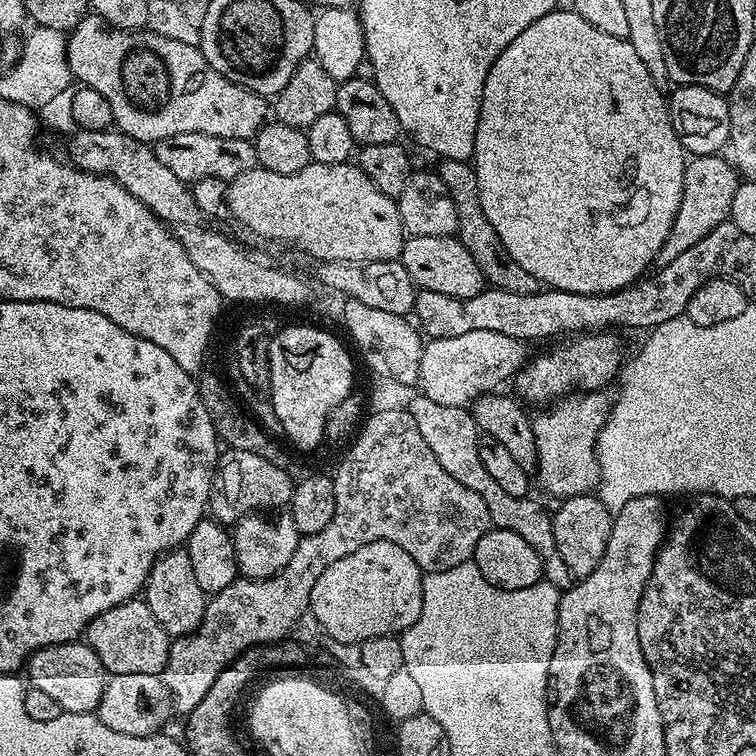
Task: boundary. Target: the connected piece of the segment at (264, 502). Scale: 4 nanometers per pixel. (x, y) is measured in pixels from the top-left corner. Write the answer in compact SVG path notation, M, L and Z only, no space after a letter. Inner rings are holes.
M228 448L221 451L216 461L216 476L212 479L212 489L208 499L208 512L211 519L225 526L235 526L237 522L247 516L260 514L265 510L280 510L291 505L294 480L293 477L288 477L288 474L290 474L288 468L274 466L266 458L258 454L250 454L250 450Z

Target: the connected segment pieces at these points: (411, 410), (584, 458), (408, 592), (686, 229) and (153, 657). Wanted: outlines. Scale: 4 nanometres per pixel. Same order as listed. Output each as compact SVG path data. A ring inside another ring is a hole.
M416 394L406 410L414 418L418 426L418 434L426 438L426 446L442 462L442 470L450 474L466 490L474 490L486 502L486 510L492 516L492 524L497 528L509 528L518 535L528 538L534 537L540 528L540 508L536 504L527 504L529 501L524 498L518 499L514 494L506 494L494 478L490 478L490 473L486 466L482 466L482 454L480 453L481 433L476 426L476 420L472 417L471 411L467 407L455 408L454 406L442 406L442 402L430 402L423 394Z
M604 390L569 394L545 407L540 417L532 420L536 439L536 468L540 472L540 484L555 498L582 496L591 493L600 483L600 463L596 457L596 443L600 431L610 415L610 396Z
M370 542L346 558L338 558L314 582L310 616L324 627L324 636L363 644L370 638L403 634L422 614L425 573L394 542Z
M720 154L715 156L692 156L685 163L682 202L678 206L678 214L674 218L674 226L670 226L670 234L666 234L666 242L662 246L662 250L658 250L656 255L655 263L657 265L674 262L674 258L678 258L678 254L682 254L685 250L690 250L690 246L694 246L694 242L706 238L706 234L710 234L710 230L714 230L714 226L725 223L729 219L732 203L734 202L734 194L738 187L738 172L727 159L724 161L722 157L723 155Z
M133 598L106 610L88 624L86 643L98 654L105 673L154 674L159 677L168 661L170 637L150 614L150 606L143 598Z

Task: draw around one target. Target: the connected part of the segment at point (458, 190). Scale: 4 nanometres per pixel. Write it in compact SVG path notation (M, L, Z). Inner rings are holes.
M441 159L439 163L438 175L442 178L446 190L450 190L450 198L454 198L454 210L458 210L456 227L458 239L462 242L462 246L466 246L466 250L470 250L474 262L478 262L478 270L482 270L485 281L498 290L510 290L510 294L534 294L541 291L540 280L534 278L530 270L518 266L514 258L510 258L510 250L502 246L502 238L498 238L498 230L490 226L490 218L486 218L482 210L482 198L478 194L475 167L467 160Z

